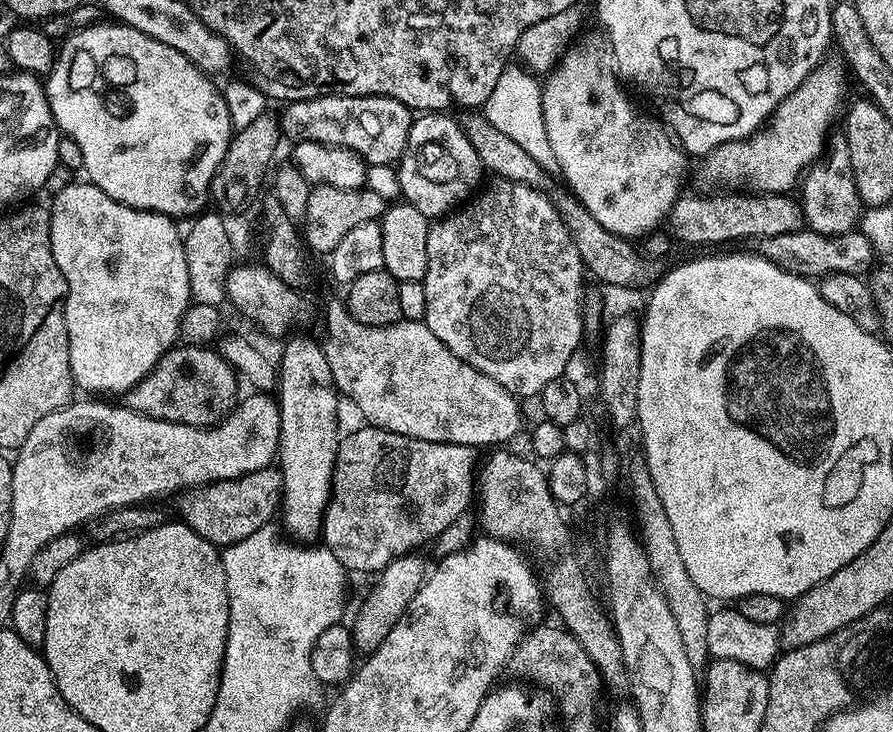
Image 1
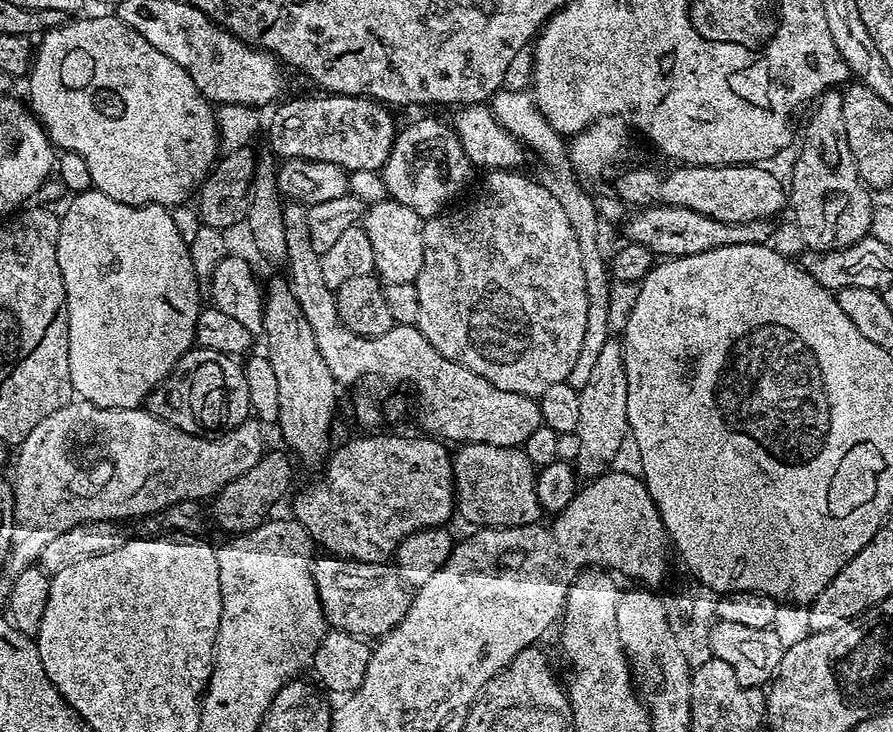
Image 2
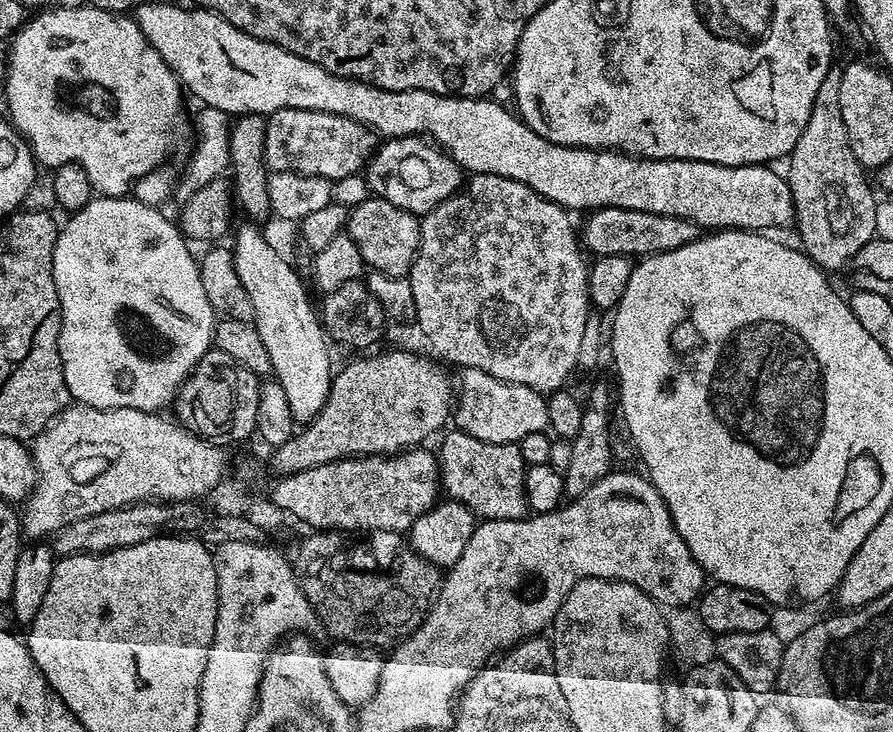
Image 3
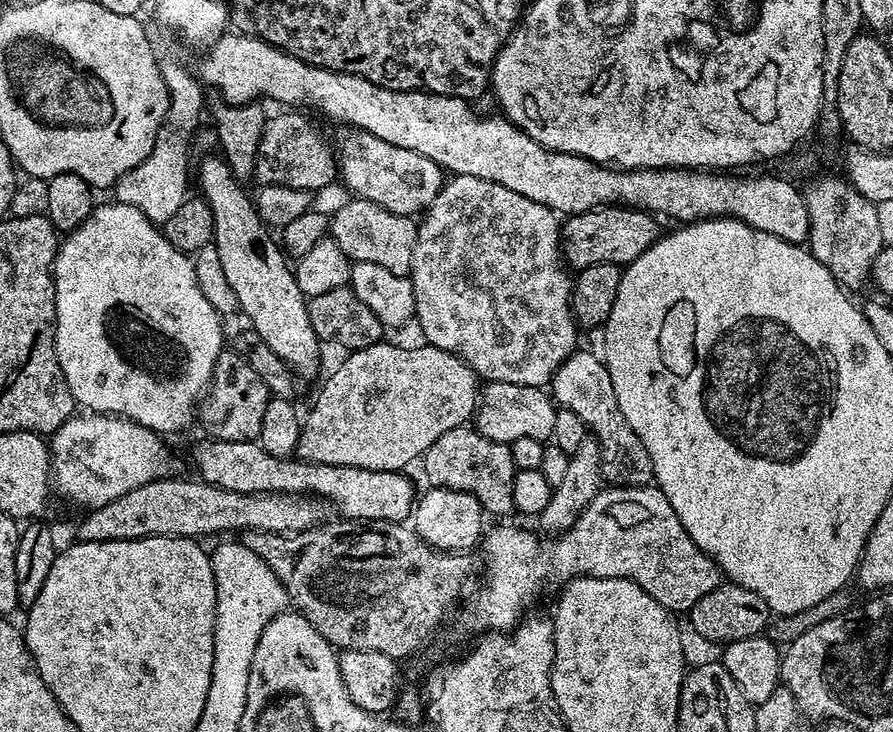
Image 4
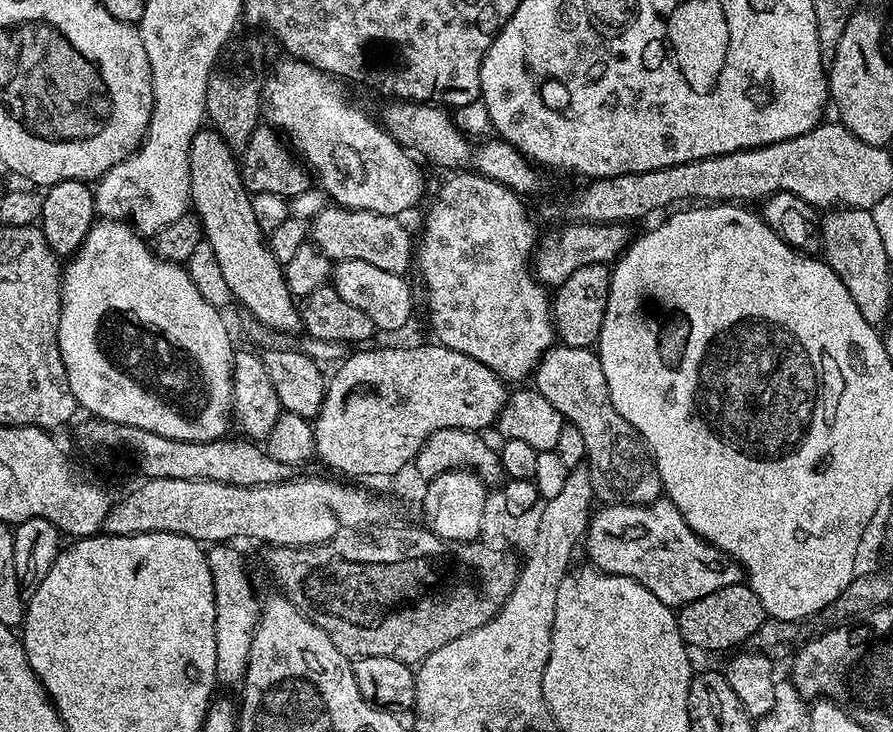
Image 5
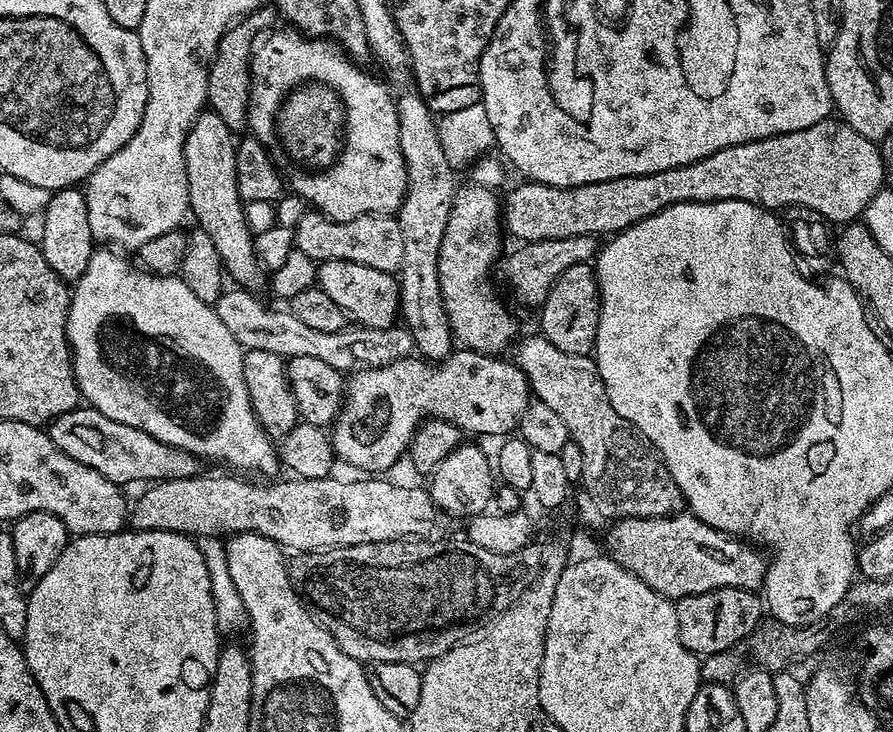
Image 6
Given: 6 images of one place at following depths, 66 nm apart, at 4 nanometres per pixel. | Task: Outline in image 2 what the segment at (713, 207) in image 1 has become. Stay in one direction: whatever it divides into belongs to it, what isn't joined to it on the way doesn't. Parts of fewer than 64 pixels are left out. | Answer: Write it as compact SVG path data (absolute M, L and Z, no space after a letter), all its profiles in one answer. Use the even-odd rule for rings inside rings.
M673 204L644 206L633 212L636 213L632 217L629 215L623 221L624 232L628 235L625 236L627 243L646 246L646 250L650 250L656 258L693 256L731 244L768 244L770 240L767 219L750 222L722 222L718 218L698 214L698 210L690 210L686 206Z

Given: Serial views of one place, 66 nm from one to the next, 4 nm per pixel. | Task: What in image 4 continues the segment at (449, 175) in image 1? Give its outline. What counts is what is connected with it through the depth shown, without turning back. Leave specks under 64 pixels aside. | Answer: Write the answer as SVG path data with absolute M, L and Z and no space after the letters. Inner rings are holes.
M359 130L345 132L348 133L341 138L340 148L338 144L338 176L353 197L374 202L399 216L410 217L423 213L428 205L434 202L446 179L444 169L414 150L402 150L402 146L390 146L390 142L382 142L382 138L374 138L374 134L369 132Z

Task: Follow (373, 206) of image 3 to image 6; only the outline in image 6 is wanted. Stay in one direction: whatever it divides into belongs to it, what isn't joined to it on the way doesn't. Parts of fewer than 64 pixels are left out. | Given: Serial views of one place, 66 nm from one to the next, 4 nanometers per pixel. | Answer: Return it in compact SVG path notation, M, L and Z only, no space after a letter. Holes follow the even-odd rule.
M308 210L294 227L294 248L317 262L362 262L362 266L374 266L374 270L393 274L399 273L402 266L402 230L399 219L382 212L349 220L330 220L323 212Z

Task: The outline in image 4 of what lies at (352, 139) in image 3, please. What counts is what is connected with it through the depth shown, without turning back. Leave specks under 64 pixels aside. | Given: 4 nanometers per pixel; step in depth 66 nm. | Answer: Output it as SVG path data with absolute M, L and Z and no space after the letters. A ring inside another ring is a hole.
M280 110L277 116L269 115L264 122L262 142L258 142L258 158L256 159L255 179L261 185L281 184L291 188L301 188L302 191L313 194L320 187L338 180L338 156L330 145L324 141L324 136L303 116L300 110Z

